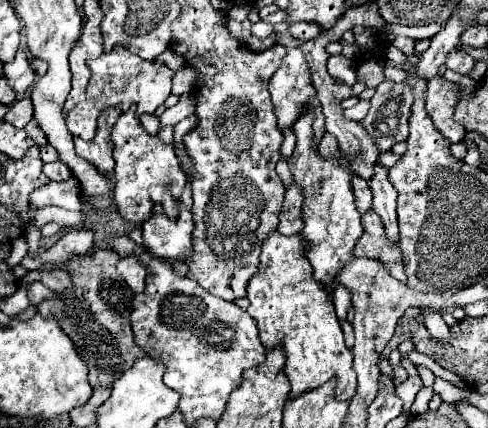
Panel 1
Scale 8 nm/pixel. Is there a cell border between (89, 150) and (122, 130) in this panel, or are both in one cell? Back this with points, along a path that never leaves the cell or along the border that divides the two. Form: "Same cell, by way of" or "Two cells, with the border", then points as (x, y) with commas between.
Two cells, with the border (111, 174), (114, 171), (114, 159), (110, 130), (122, 112)

